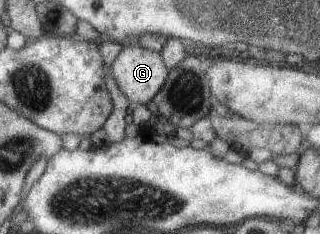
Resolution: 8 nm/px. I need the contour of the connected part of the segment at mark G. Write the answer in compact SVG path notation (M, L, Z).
M133 43L120 49L112 61L110 73L129 103L145 104L163 85L168 69L160 52Z

